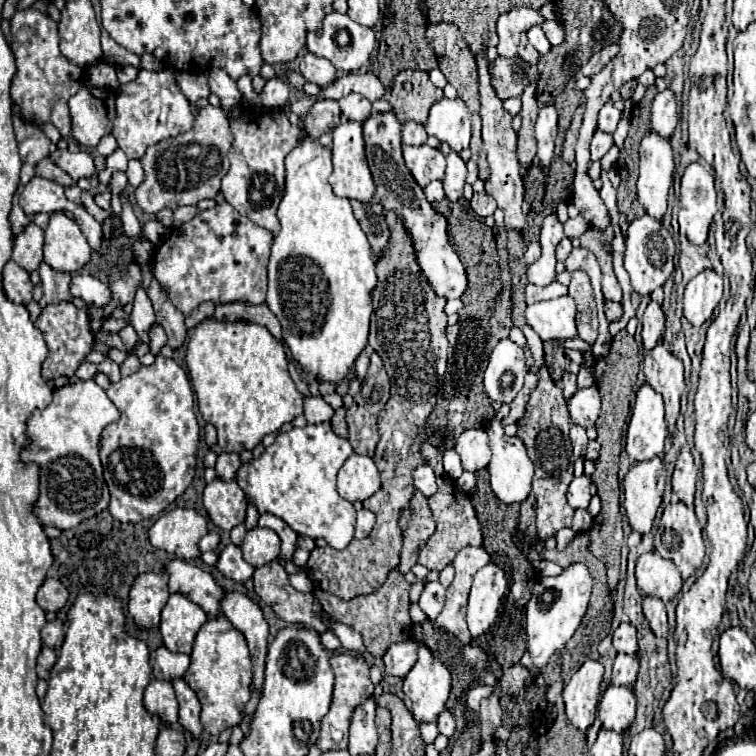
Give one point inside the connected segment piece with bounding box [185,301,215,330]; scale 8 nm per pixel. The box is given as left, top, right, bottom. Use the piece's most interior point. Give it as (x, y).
(205, 309)

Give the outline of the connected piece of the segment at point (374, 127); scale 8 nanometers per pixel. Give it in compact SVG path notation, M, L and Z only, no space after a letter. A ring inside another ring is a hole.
M374 112L364 122L364 142L366 142L366 158L372 172L372 178L378 186L376 200L386 208L394 210L398 218L404 222L414 248L416 248L416 260L428 278L430 286L438 296L444 296L448 300L460 298L466 290L466 272L458 258L458 254L452 250L446 234L446 218L438 214L426 200L422 188L416 184L416 180L410 176L408 168L402 160L402 144L400 144L400 122L396 120L394 112Z

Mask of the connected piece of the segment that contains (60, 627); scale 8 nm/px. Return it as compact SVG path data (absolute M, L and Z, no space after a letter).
M52 620L48 622L44 628L42 628L42 640L46 646L54 648L54 650L60 650L62 642L64 642L64 624L62 620Z

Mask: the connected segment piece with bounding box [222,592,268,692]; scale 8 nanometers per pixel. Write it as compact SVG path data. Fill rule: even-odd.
M230 592L222 600L222 614L228 616L232 626L244 634L252 658L252 690L262 692L264 684L264 660L268 646L268 624L262 616L262 610L244 594Z

